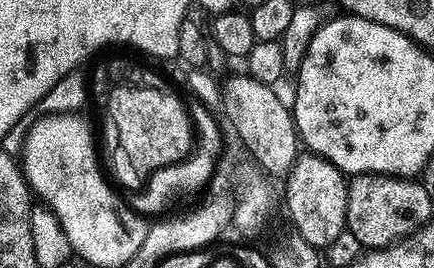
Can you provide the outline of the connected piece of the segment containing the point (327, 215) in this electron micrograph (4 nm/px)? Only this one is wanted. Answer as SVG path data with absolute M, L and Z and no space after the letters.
M307 152L299 156L298 160L285 174L286 181L286 209L290 212L293 228L308 243L324 247L340 235L346 227L346 208L348 207L347 178L340 170L315 153Z

